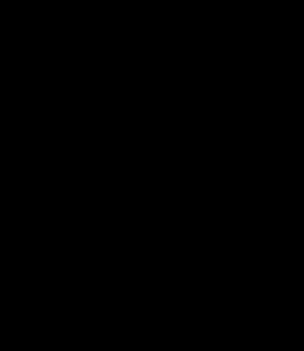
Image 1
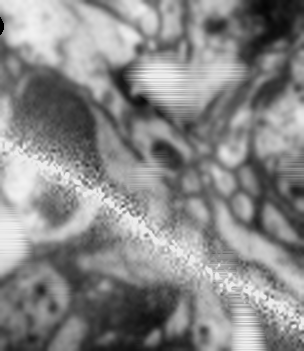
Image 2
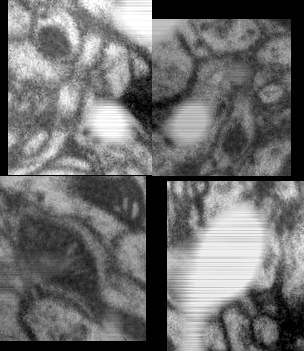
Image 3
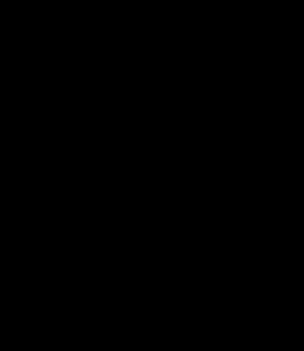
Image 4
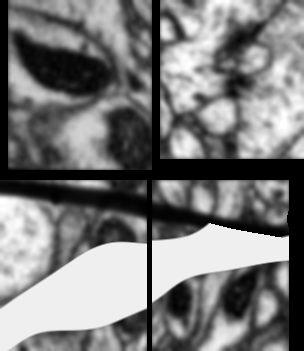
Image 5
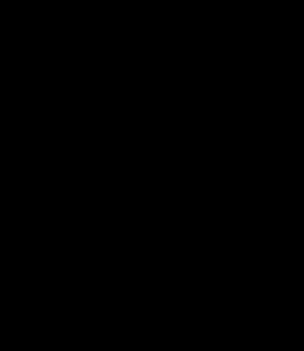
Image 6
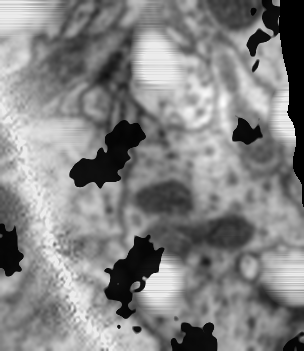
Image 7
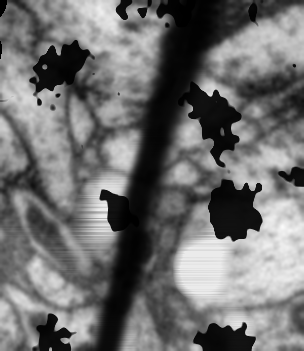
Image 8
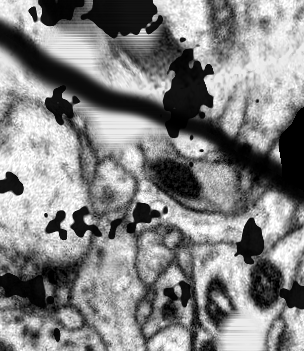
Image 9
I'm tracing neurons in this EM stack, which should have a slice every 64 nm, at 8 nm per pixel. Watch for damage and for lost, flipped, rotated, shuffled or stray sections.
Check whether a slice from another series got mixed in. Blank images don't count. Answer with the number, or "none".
7

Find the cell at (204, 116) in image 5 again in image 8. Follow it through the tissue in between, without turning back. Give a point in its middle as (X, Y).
(82, 128)

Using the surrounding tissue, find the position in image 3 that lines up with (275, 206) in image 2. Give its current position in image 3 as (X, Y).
(303, 329)

